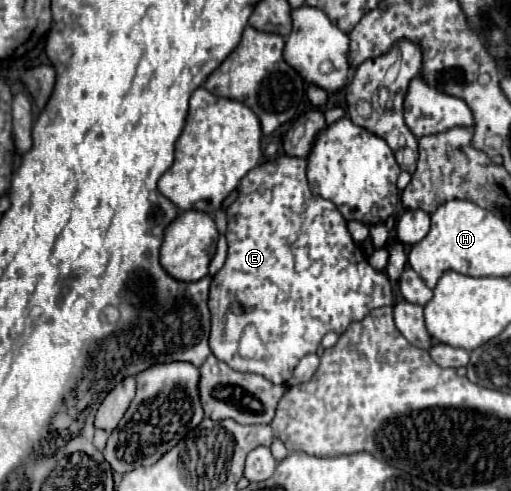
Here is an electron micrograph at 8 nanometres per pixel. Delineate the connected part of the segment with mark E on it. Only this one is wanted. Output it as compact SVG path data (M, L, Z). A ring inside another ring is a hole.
M282 155L274 161L268 161L264 165L258 165L254 169L250 169L240 183L240 193L238 199L228 205L226 209L228 215L228 231L226 231L226 239L228 239L228 257L224 267L212 277L212 285L210 285L210 313L212 313L212 331L210 331L210 349L212 353L224 361L228 367L240 371L240 373L258 373L262 377L266 377L272 383L286 383L292 377L294 367L298 365L298 361L310 353L316 353L322 337L330 331L342 335L344 329L348 329L348 325L352 321L360 321L364 319L372 309L376 307L384 307L384 305L392 305L394 297L392 297L392 287L388 277L382 271L376 271L366 255L360 251L360 247L354 243L348 227L346 227L346 219L342 217L342 213L336 209L336 205L320 195L312 195L308 181L306 181L306 159L300 157L290 157L290 155Z

